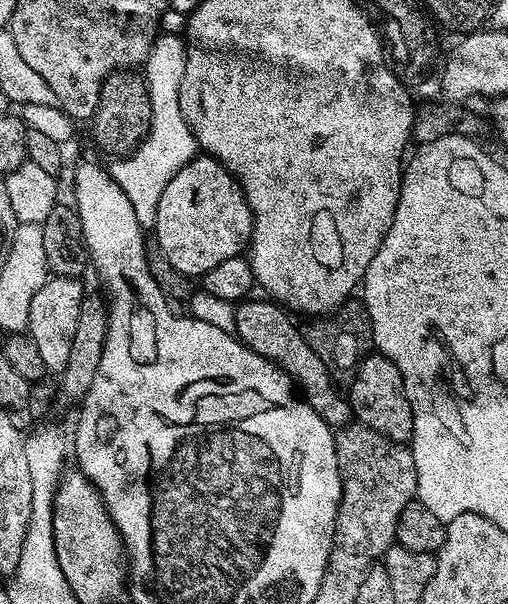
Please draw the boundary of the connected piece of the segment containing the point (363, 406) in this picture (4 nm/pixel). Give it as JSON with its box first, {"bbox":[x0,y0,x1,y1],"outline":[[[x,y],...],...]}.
{"bbox":[346,351,414,442],"outline":[[[378,351],[369,352],[361,361],[364,362],[355,366],[354,376],[347,386],[349,389],[346,389],[348,404],[355,420],[357,417],[361,426],[381,433],[388,441],[411,442],[414,415],[398,367],[394,367],[391,359],[383,357]]]}

